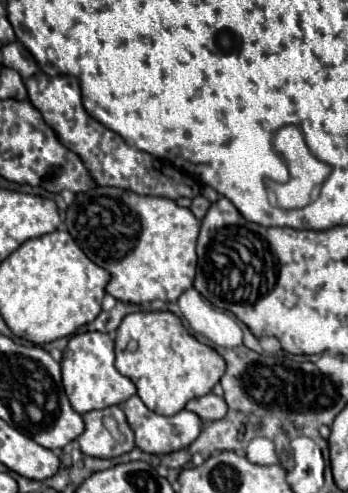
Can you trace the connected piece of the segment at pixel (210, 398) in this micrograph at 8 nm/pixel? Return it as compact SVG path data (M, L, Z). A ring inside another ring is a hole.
M208 393L204 397L198 397L198 399L192 399L186 403L186 409L198 413L202 417L202 421L218 421L226 415L228 411L228 405L224 401L224 397L218 397L214 393Z

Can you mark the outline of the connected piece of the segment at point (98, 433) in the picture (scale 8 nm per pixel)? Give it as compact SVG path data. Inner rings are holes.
M118 405L114 407L116 431L122 433L124 441L118 439L118 435L104 425L104 419L108 415L110 415L108 411L90 411L84 415L86 431L78 437L82 453L90 457L100 457L100 459L112 459L134 449L134 433L126 421L124 411Z

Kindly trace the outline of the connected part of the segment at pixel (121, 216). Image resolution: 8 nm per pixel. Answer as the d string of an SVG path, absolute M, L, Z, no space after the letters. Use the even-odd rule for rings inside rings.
M94 187L76 195L74 203L66 211L66 227L86 257L110 273L106 293L120 301L148 303L160 299L174 303L186 289L192 287L196 275L196 239L200 221L190 213L190 209L178 207L172 199L142 197L116 187Z

